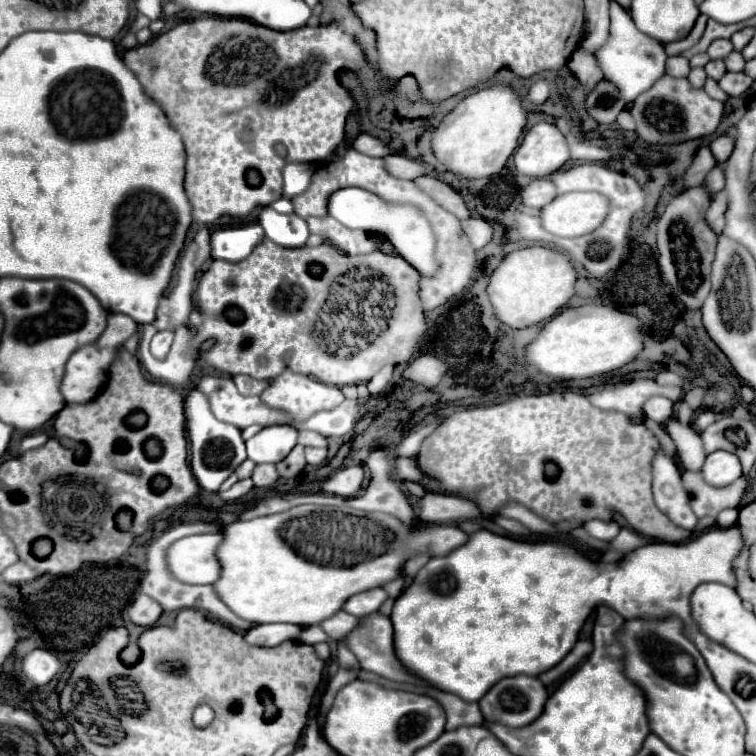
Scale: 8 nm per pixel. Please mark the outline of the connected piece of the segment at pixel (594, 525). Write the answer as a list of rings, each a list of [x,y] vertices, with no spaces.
[[[591,520],[584,524],[585,530],[595,538],[604,541],[613,540],[619,531],[619,526],[615,521],[604,522],[601,520]]]

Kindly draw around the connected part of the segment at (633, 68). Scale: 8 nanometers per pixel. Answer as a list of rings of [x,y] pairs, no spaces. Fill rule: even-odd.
[[[613,1],[611,3],[611,35],[609,35],[609,41],[597,51],[595,59],[599,61],[605,79],[613,81],[619,87],[621,97],[627,103],[631,103],[637,95],[649,89],[665,73],[667,55],[663,51],[663,45],[657,39],[645,33],[639,33],[637,27],[633,25],[633,19],[627,15],[627,11],[619,3]]]

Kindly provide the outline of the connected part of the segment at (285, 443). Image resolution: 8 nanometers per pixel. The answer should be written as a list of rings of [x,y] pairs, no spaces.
[[[291,425],[261,429],[247,441],[247,457],[255,463],[279,463],[297,445],[297,431]]]

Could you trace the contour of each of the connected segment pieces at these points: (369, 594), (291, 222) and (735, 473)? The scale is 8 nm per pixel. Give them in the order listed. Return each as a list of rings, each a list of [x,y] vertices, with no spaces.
[[[371,589],[371,591],[363,591],[363,593],[357,593],[353,595],[345,605],[343,605],[343,611],[355,615],[355,617],[367,617],[369,613],[375,613],[379,611],[379,605],[387,599],[387,591],[385,589]]]
[[[265,207],[261,211],[259,223],[265,235],[281,247],[303,247],[309,237],[307,223],[295,213],[283,215],[271,207]]]
[[[717,451],[707,455],[701,475],[709,485],[725,487],[725,485],[731,485],[743,473],[741,473],[741,463],[737,461],[737,457],[733,457],[733,453]]]

